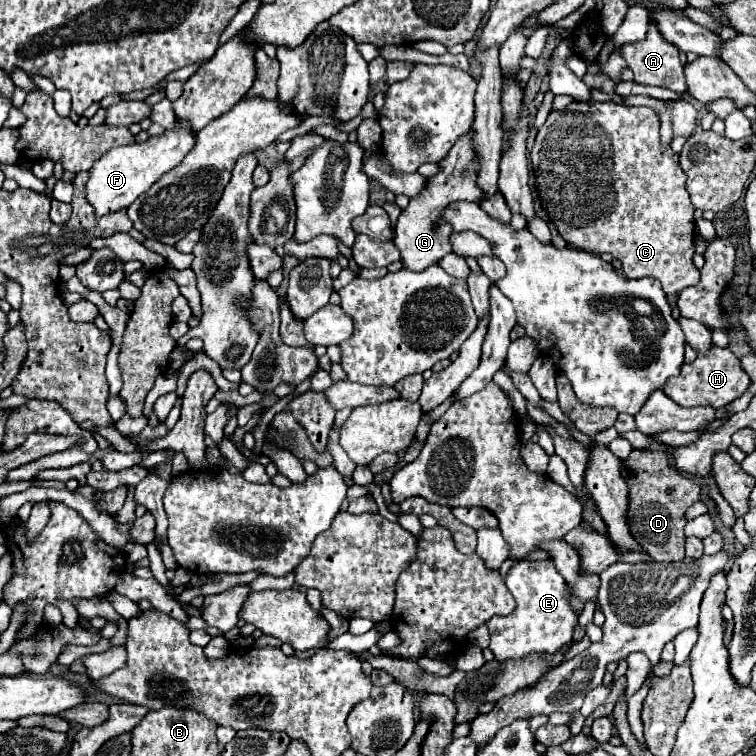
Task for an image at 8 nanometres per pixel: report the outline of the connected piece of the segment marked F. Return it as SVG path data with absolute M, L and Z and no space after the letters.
M176 120L176 124L160 136L150 136L146 142L118 146L108 150L92 168L90 180L86 182L88 202L94 206L96 214L108 214L120 208L128 208L140 194L144 194L162 174L170 172L184 160L184 156L192 150L196 140L196 130L188 124L188 120Z

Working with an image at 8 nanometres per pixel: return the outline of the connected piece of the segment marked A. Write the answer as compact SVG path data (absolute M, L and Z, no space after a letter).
M648 24L648 34L642 42L632 42L632 44L622 44L622 46L614 46L614 40L610 36L606 36L604 40L604 48L600 48L598 54L598 62L606 64L608 58L614 54L614 50L618 50L622 54L622 58L626 60L628 68L634 72L634 82L638 84L648 84L648 86L662 86L674 92L686 92L686 80L684 80L684 66L680 62L680 50L672 48L672 44L668 44L668 40L664 40L660 36L660 30L656 28L656 24Z

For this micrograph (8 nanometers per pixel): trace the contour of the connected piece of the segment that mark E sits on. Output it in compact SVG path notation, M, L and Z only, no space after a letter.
M552 558L548 560L522 560L514 564L506 576L506 586L516 600L514 612L508 616L492 616L488 620L490 650L498 662L524 660L528 656L552 656L562 646L572 642L574 628L578 626L576 610L570 604L570 590L566 580L556 572Z

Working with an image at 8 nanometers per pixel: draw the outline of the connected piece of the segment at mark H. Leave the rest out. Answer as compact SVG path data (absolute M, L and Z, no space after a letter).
M712 346L710 354L698 356L692 364L686 364L686 366L682 364L680 374L666 382L664 392L678 406L686 408L694 408L694 406L722 408L726 404L730 404L732 400L740 398L746 392L748 386L750 386L750 378L740 368L740 360L730 350L722 350L718 346Z

